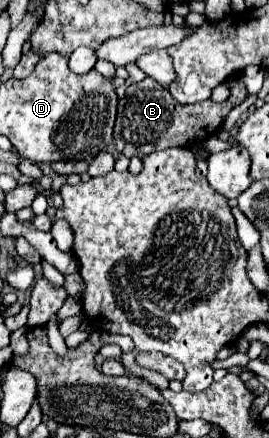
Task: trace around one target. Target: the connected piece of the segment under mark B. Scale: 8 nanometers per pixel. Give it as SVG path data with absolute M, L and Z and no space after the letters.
M146 77L140 83L132 83L126 87L124 99L118 101L118 117L114 125L114 141L116 149L126 155L126 157L146 157L152 151L158 149L168 149L168 147L184 147L188 143L202 143L210 135L214 135L226 115L232 111L232 107L240 105L248 97L248 89L244 83L236 83L230 89L230 97L224 103L214 103L212 99L192 103L192 105L182 105L178 103L168 89L162 85L156 85L150 77Z

